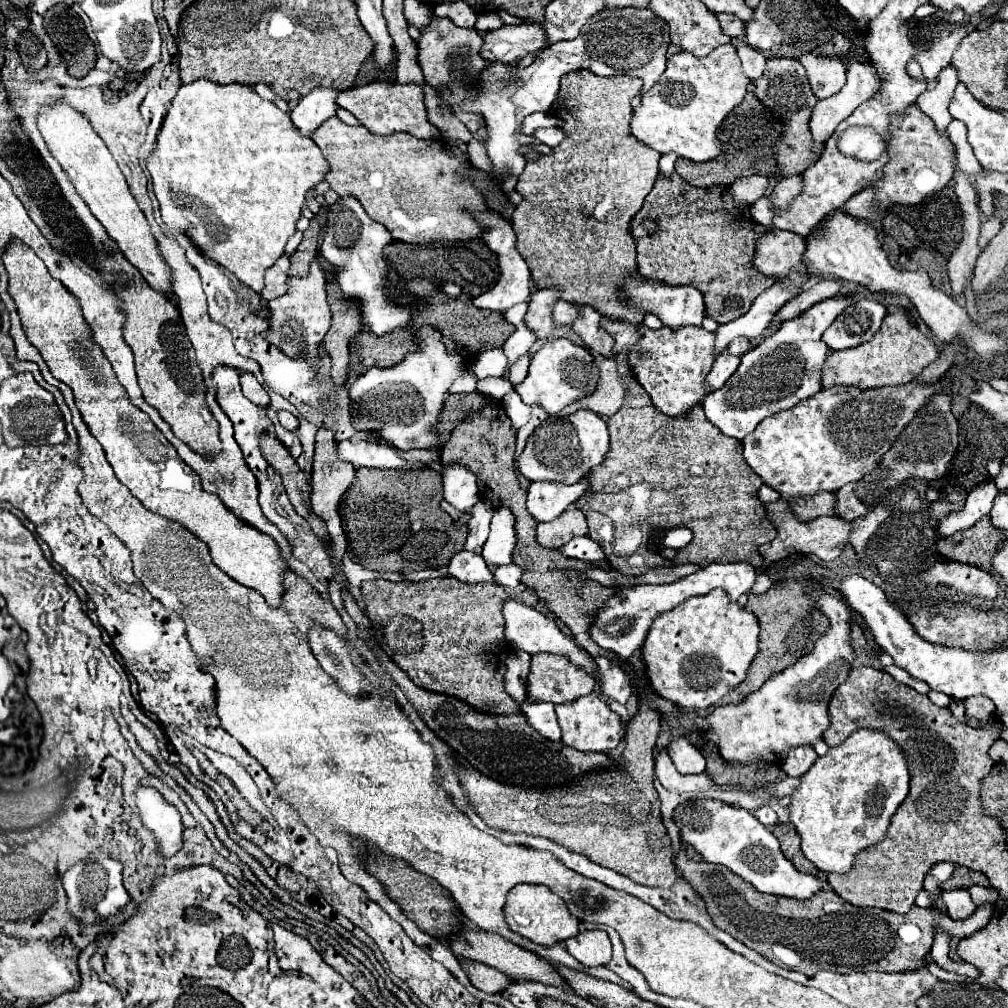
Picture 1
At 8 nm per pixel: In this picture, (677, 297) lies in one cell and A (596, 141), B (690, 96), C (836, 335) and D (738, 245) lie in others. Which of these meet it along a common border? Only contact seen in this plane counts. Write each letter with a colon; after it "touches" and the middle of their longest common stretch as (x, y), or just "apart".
A: touches (623, 298)
B: apart
C: apart
D: touches (677, 285)

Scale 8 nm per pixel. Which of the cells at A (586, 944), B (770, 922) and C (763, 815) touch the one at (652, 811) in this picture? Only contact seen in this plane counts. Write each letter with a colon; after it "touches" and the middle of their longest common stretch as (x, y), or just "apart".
A: apart
B: touches (676, 865)
C: apart

